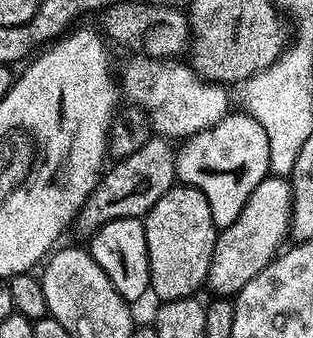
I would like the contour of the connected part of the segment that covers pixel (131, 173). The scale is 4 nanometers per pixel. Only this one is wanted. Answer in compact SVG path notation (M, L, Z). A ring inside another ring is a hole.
M150 137L134 153L130 153L130 157L113 162L101 174L99 183L76 213L74 231L76 229L78 234L91 237L98 228L110 221L140 219L147 215L148 210L176 182L176 157L173 144L164 137Z

